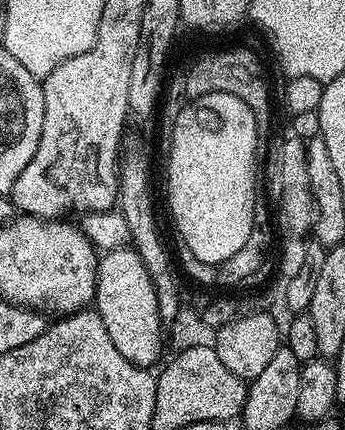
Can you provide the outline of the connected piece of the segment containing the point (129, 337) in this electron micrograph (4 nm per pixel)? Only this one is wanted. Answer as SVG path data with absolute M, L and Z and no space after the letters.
M133 247L105 250L98 258L98 278L92 302L93 308L104 319L104 328L112 338L116 351L128 359L128 363L143 367L154 367L159 364L158 356L162 353L162 329L164 323L160 319L160 307L156 303L156 287L152 283L152 275L148 275L148 267L144 267L144 259Z

